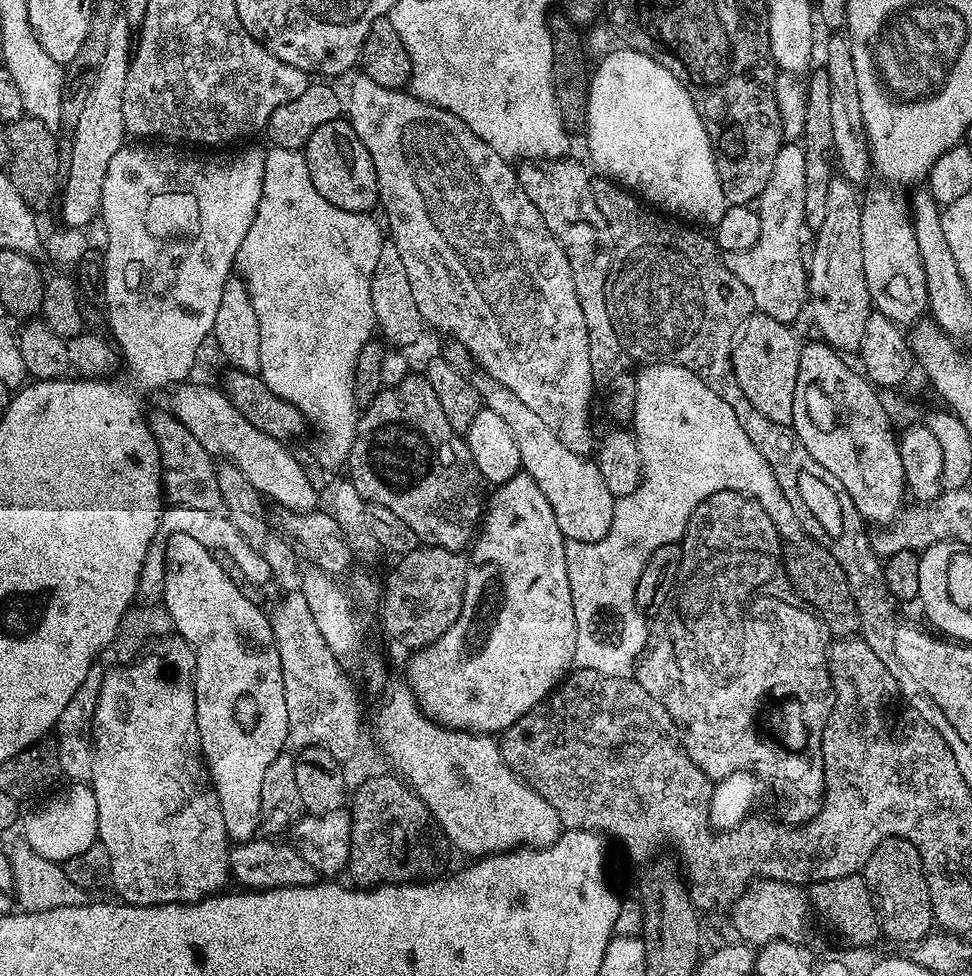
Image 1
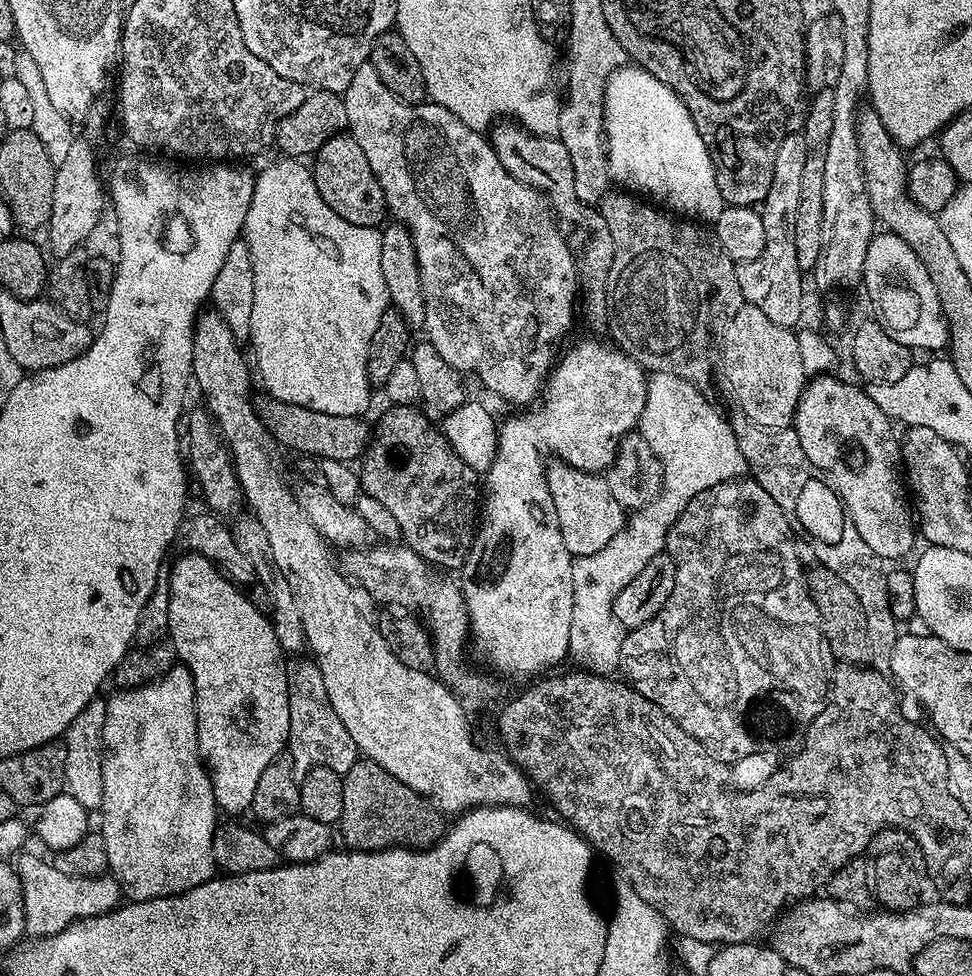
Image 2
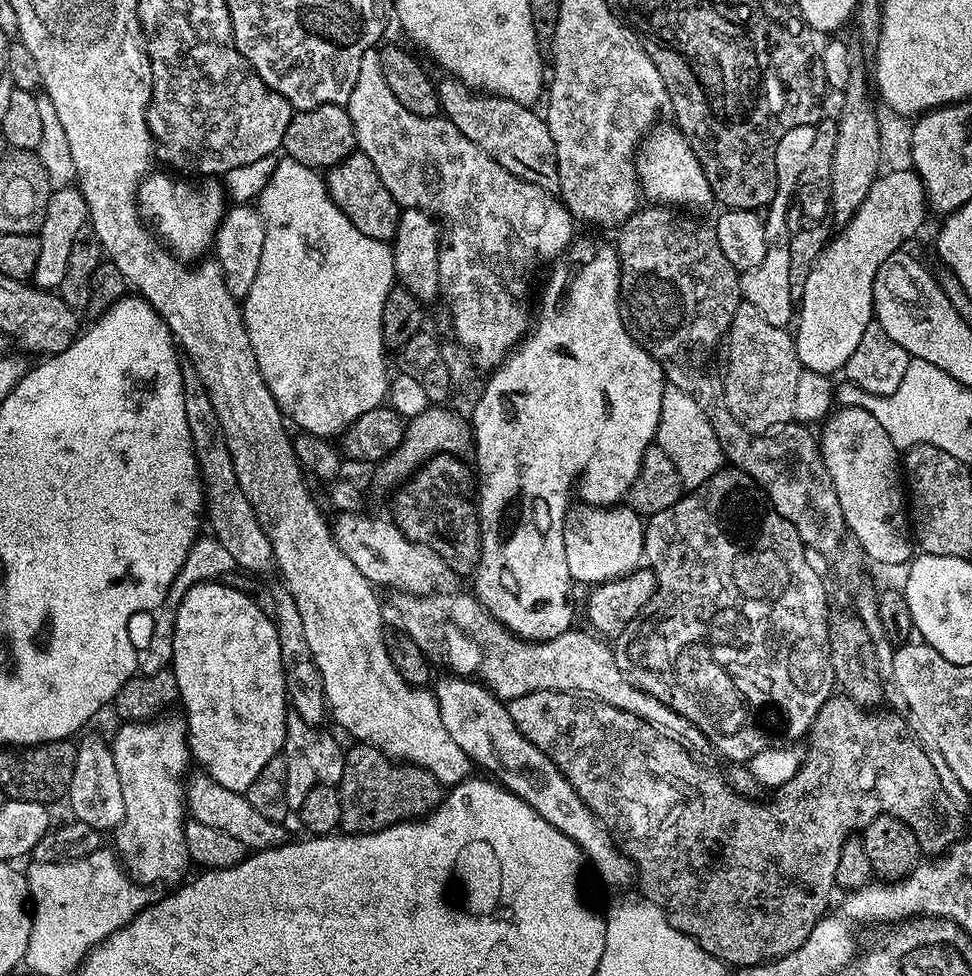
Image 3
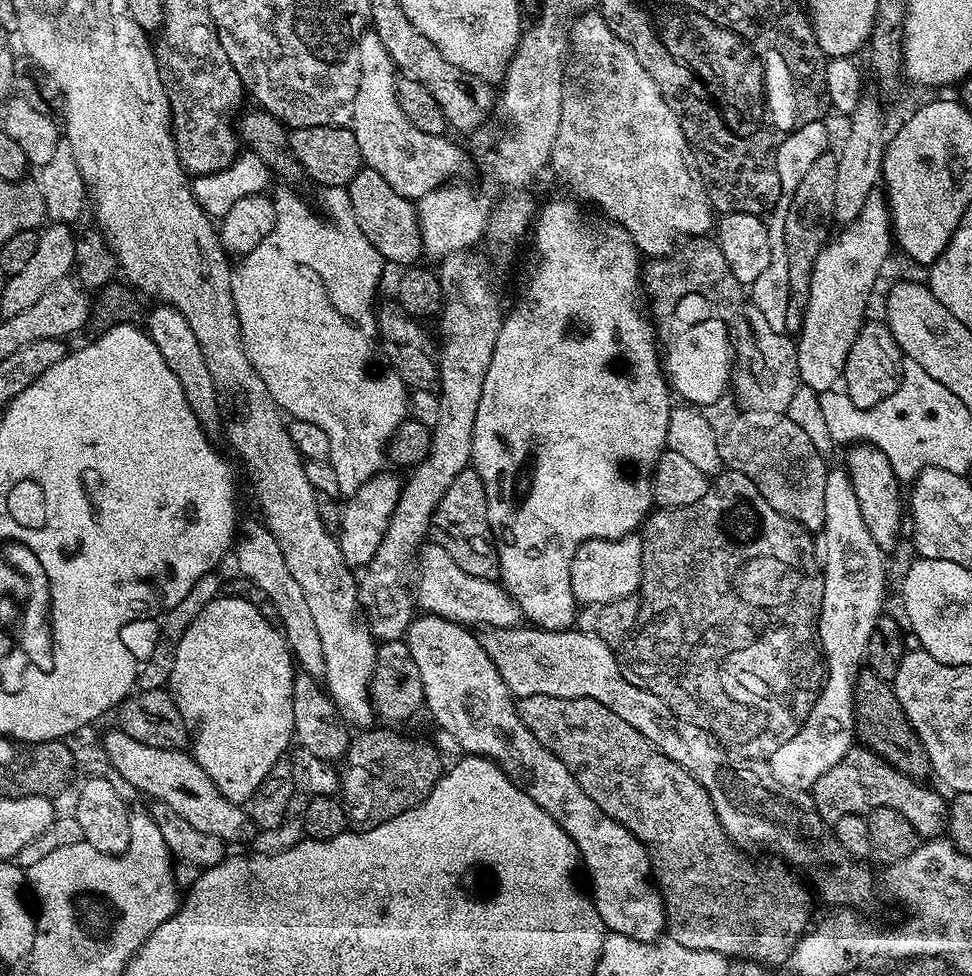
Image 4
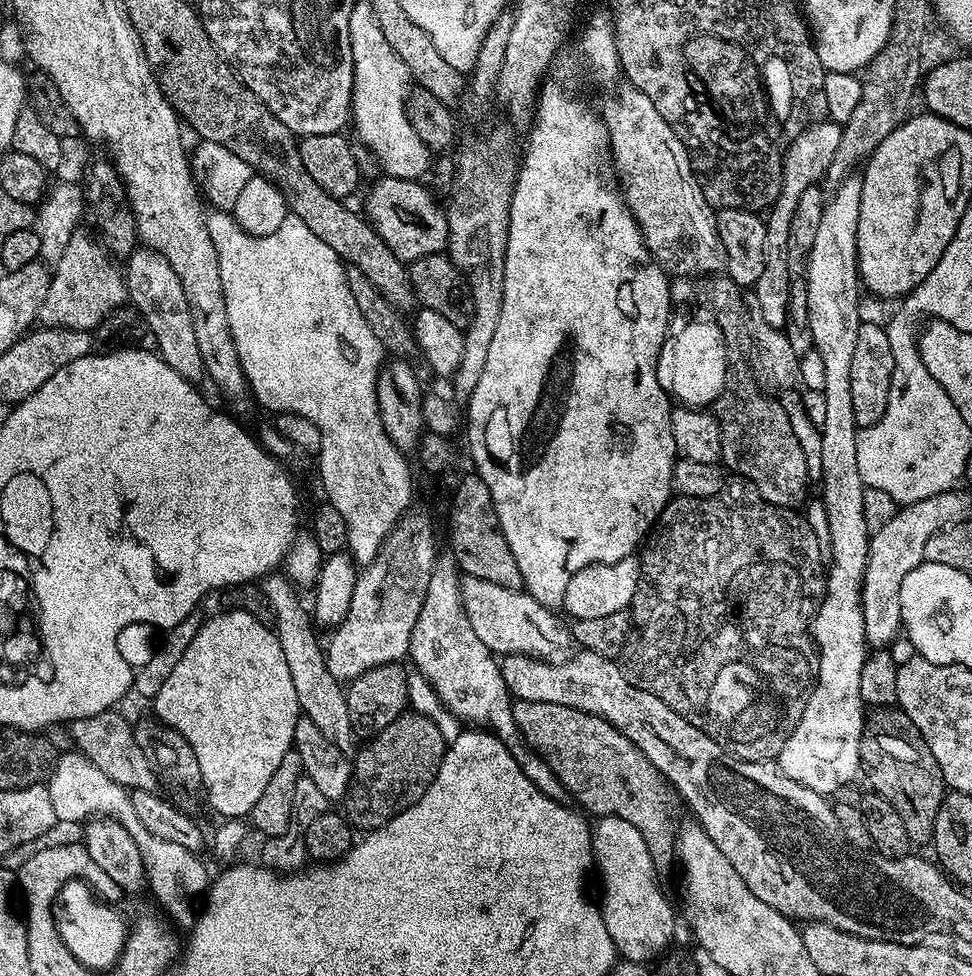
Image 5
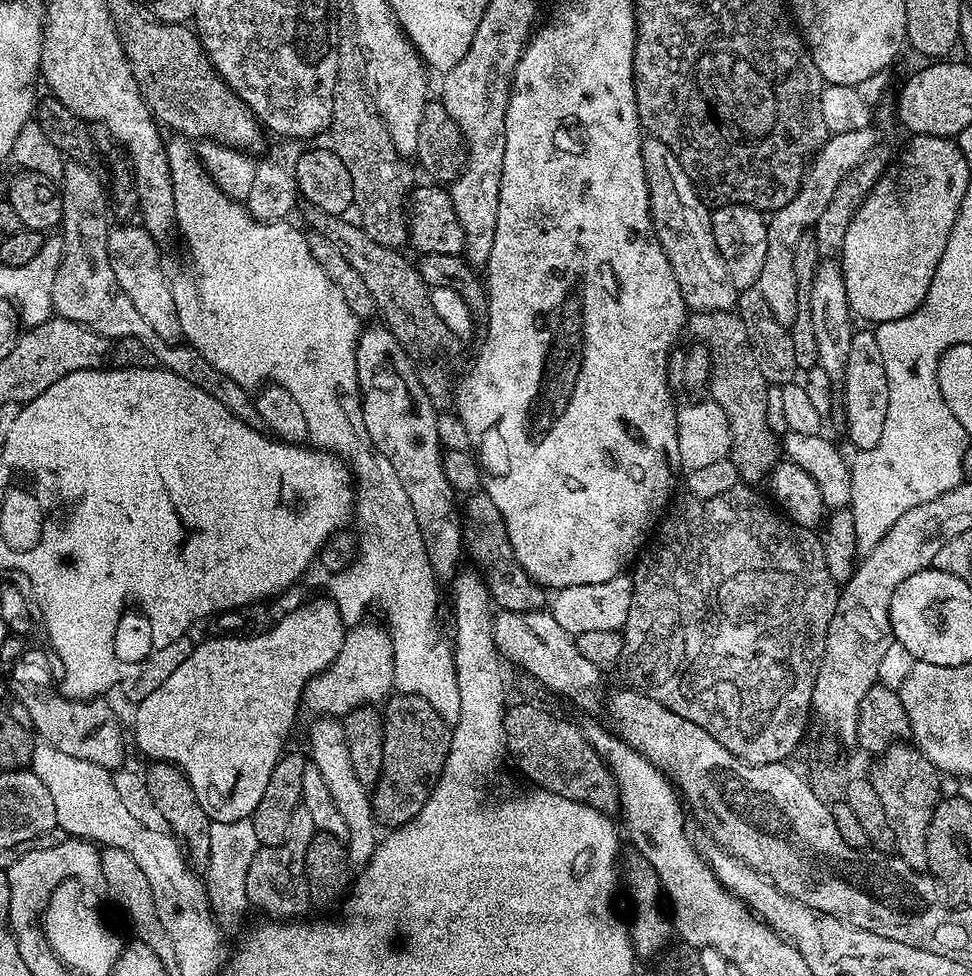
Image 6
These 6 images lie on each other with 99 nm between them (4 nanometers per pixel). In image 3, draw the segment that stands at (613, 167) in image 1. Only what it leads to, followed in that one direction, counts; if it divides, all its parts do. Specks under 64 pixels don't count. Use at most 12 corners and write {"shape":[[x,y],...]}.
{"shape":[[655,127],[636,158],[640,191],[680,210],[710,204],[688,137]]}

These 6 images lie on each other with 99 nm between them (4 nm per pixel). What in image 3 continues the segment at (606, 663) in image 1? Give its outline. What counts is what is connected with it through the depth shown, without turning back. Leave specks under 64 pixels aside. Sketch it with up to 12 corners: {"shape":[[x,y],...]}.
{"shape":[[665,387],[655,443],[695,490],[724,452],[690,393]]}

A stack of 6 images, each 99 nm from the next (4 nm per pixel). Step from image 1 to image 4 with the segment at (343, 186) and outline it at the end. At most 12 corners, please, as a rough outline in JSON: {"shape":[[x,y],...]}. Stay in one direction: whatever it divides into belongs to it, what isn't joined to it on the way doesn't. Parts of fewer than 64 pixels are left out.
{"shape":[[378,170],[346,185],[356,225],[389,265],[422,256],[416,205]]}

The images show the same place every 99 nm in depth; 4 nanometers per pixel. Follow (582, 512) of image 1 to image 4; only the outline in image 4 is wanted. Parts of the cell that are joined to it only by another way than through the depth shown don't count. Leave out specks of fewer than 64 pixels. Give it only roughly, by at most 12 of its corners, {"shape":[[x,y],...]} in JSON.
{"shape":[[587,540],[570,562],[577,605],[637,595],[642,542]]}

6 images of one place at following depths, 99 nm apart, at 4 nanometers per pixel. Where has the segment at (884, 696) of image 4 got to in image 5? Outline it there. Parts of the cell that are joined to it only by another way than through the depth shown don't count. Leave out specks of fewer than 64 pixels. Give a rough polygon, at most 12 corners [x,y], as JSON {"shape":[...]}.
{"shape":[[898,706],[865,719],[860,767],[931,845],[946,795],[926,738]]}

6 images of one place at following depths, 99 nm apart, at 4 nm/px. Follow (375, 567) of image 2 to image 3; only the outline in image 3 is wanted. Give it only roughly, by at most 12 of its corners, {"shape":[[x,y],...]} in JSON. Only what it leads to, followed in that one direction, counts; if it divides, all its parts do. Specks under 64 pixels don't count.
{"shape":[[393,595],[429,661],[505,702],[595,696],[709,751],[599,635],[521,640],[475,595]]}

